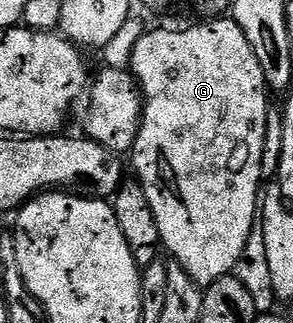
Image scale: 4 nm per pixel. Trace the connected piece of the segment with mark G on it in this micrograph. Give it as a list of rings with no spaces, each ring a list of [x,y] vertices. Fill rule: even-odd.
[[[219,16],[213,20],[199,21],[199,26],[190,26],[187,30],[154,30],[151,34],[146,34],[134,46],[134,51],[130,54],[129,69],[132,71],[135,78],[138,79],[138,87],[142,90],[142,127],[136,136],[136,144],[132,151],[132,159],[134,158],[134,170],[136,173],[136,181],[144,188],[144,196],[148,196],[148,204],[152,208],[152,216],[156,216],[156,228],[160,228],[160,236],[162,237],[161,245],[170,254],[174,254],[173,261],[177,265],[182,266],[188,276],[192,276],[192,280],[196,285],[203,288],[211,286],[216,280],[227,277],[235,269],[237,262],[240,260],[241,253],[244,252],[245,245],[248,244],[248,238],[253,230],[253,218],[257,215],[257,192],[263,185],[261,176],[261,157],[264,155],[265,130],[266,130],[266,111],[268,102],[266,102],[266,94],[268,95],[268,87],[264,80],[264,68],[260,68],[260,60],[256,60],[256,52],[252,52],[252,44],[248,44],[248,36],[244,36],[241,28],[235,24],[229,17]]]

